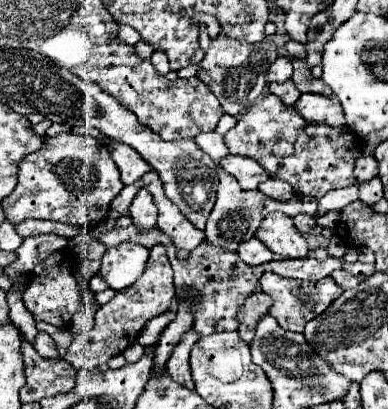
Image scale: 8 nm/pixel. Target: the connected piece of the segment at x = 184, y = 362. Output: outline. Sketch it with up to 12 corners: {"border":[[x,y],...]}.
{"border":[[185,332],[167,360],[167,370],[189,390],[189,352],[201,336]]}

